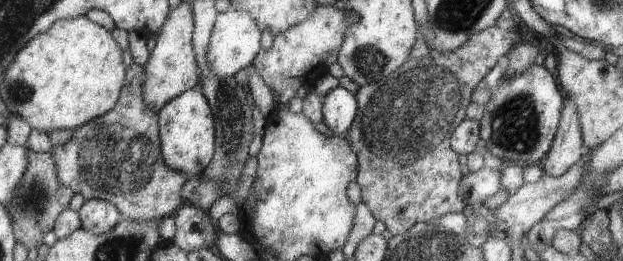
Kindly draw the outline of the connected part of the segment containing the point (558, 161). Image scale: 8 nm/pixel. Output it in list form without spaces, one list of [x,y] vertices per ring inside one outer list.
[[[566,97],[561,128],[558,129],[549,156],[546,161],[542,161],[543,174],[548,177],[562,177],[580,161],[584,149],[576,103],[574,103],[574,99]]]

